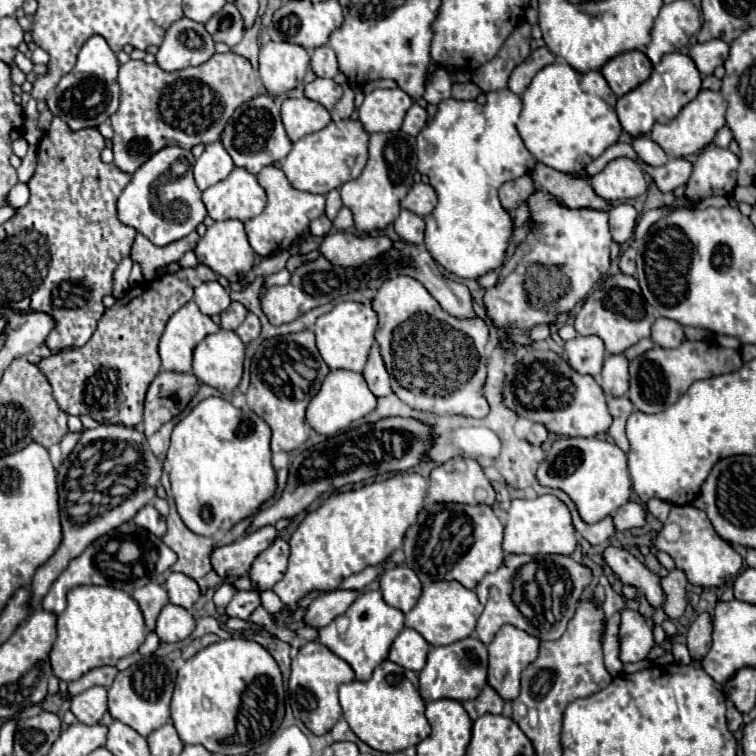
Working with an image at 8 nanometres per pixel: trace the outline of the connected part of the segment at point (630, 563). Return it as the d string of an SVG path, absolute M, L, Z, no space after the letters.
M607 545L607 549L603 551L603 559L605 559L607 567L611 567L611 571L623 583L639 587L639 591L647 597L647 601L651 605L659 607L663 603L663 589L659 585L659 579L663 575L667 575L665 569L661 569L661 573L655 575L637 557L633 557L627 549L617 549L613 545Z

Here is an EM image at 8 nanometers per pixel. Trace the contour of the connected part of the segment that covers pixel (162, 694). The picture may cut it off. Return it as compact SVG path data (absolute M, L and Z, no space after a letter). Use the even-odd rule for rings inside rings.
M149 655L147 661L135 663L127 667L125 671L119 671L113 685L109 687L107 705L113 719L129 725L139 735L147 737L151 731L159 729L169 721L169 703L175 687L177 669L171 659Z

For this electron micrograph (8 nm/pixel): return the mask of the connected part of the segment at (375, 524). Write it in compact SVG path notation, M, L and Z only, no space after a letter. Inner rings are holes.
M403 473L385 481L369 483L361 489L331 495L317 511L307 513L289 539L289 565L273 591L293 609L297 599L311 589L333 591L343 579L367 567L383 563L393 551L401 549L405 531L415 523L427 495L427 479L419 473Z

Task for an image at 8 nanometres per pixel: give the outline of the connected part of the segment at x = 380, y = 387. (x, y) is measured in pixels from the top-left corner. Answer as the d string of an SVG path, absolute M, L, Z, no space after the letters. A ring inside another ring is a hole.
M373 345L371 347L371 353L369 353L369 361L363 369L363 377L371 389L371 393L375 397L385 397L391 393L391 387L389 387L389 373L383 365L383 359L379 355L379 347Z

